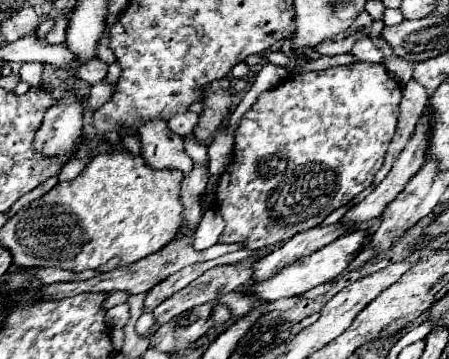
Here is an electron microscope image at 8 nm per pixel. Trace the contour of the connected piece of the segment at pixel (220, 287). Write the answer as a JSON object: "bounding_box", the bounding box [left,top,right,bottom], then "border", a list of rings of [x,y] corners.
{"bounding_box":[154,258,256,326],"border":[[[248,258],[236,264],[226,264],[226,266],[216,266],[206,270],[202,276],[198,276],[194,282],[184,286],[180,292],[174,292],[170,298],[160,302],[154,310],[154,326],[162,326],[166,320],[198,306],[216,300],[224,292],[240,290],[250,282],[250,272],[252,264],[256,258]]]}

